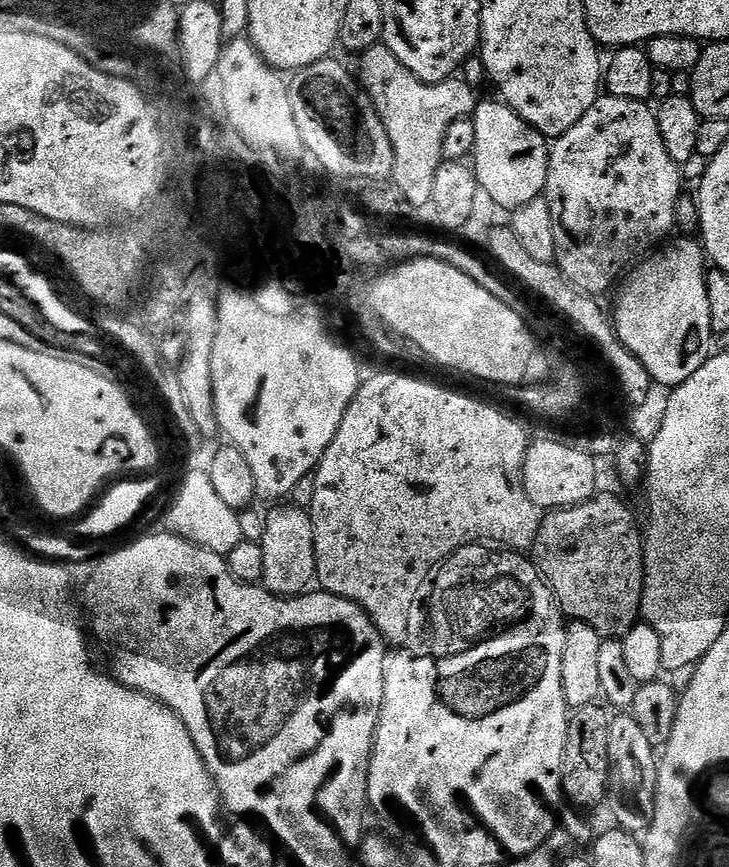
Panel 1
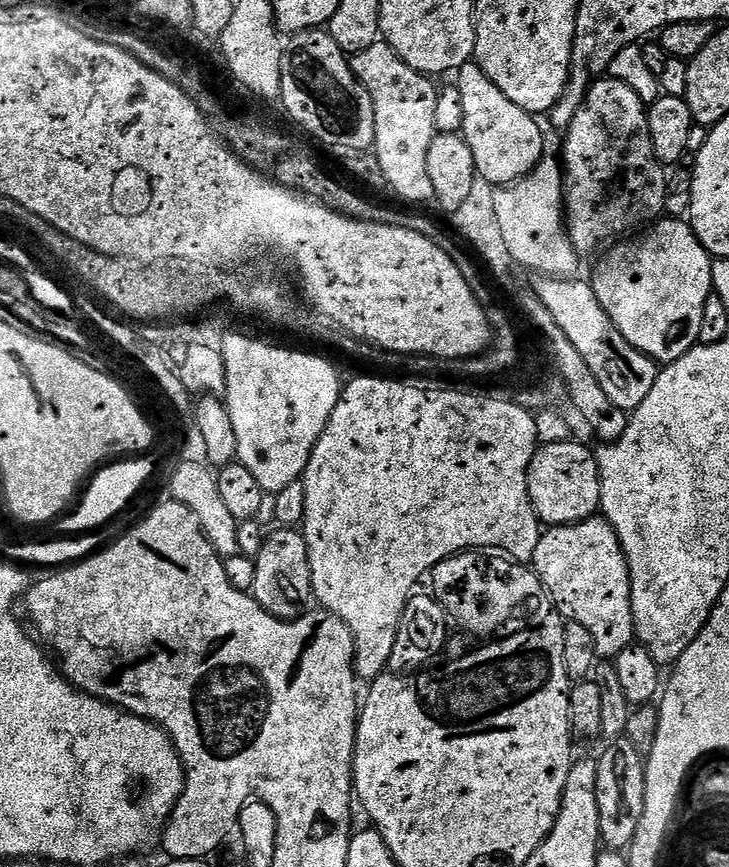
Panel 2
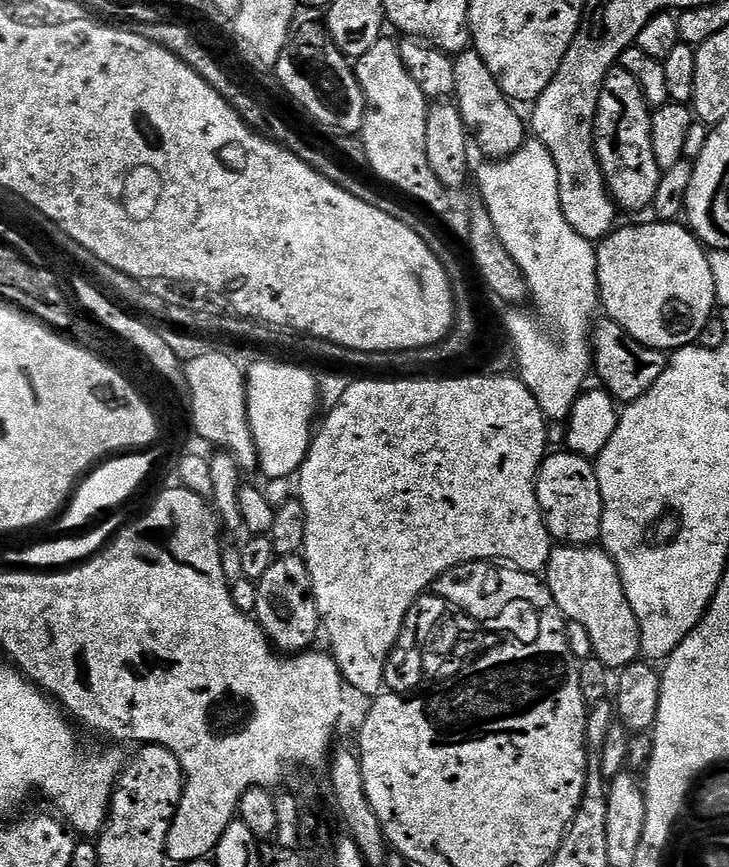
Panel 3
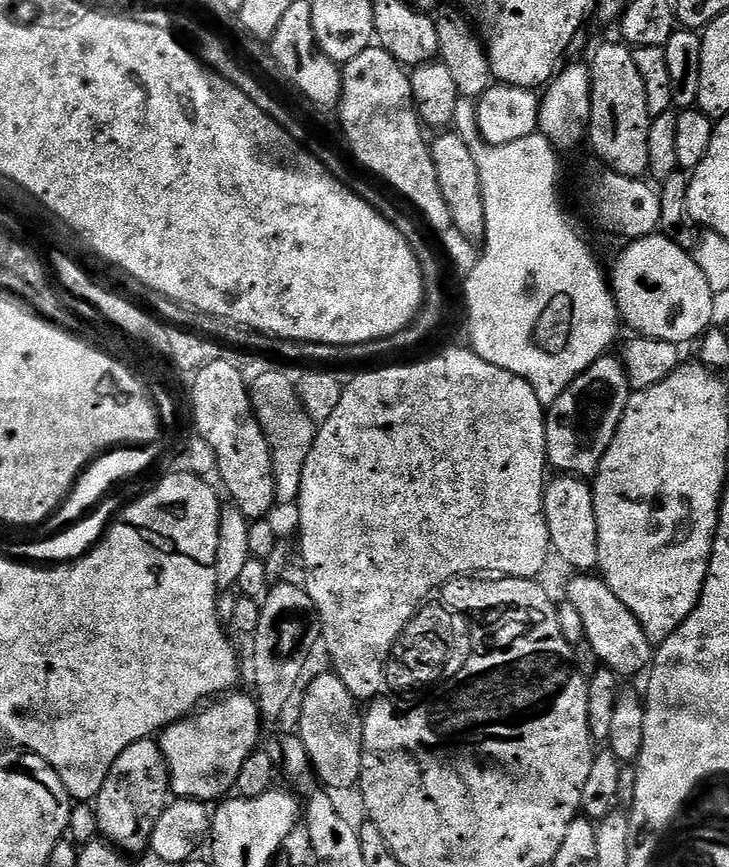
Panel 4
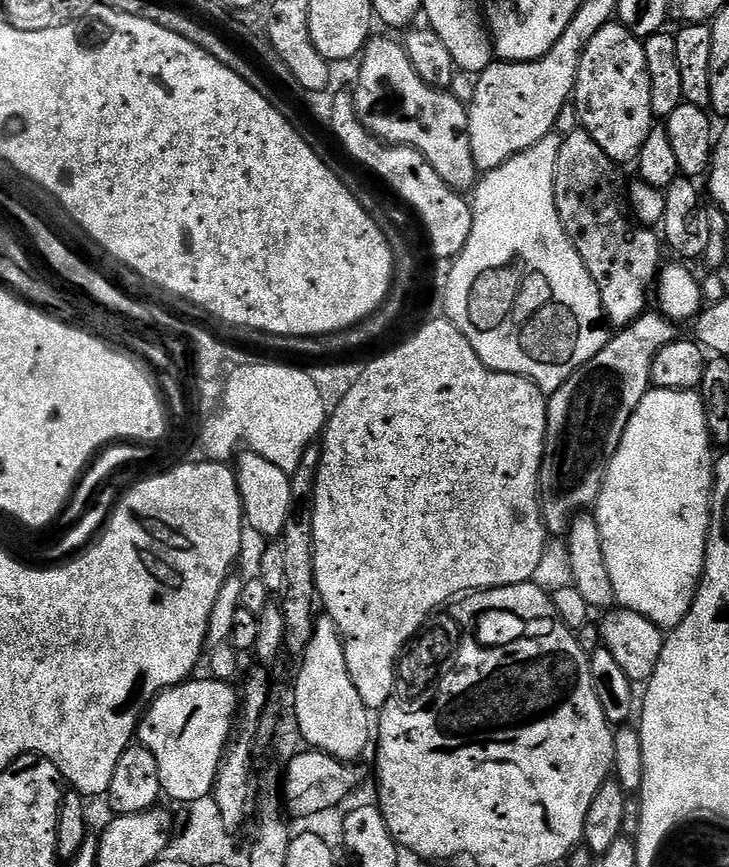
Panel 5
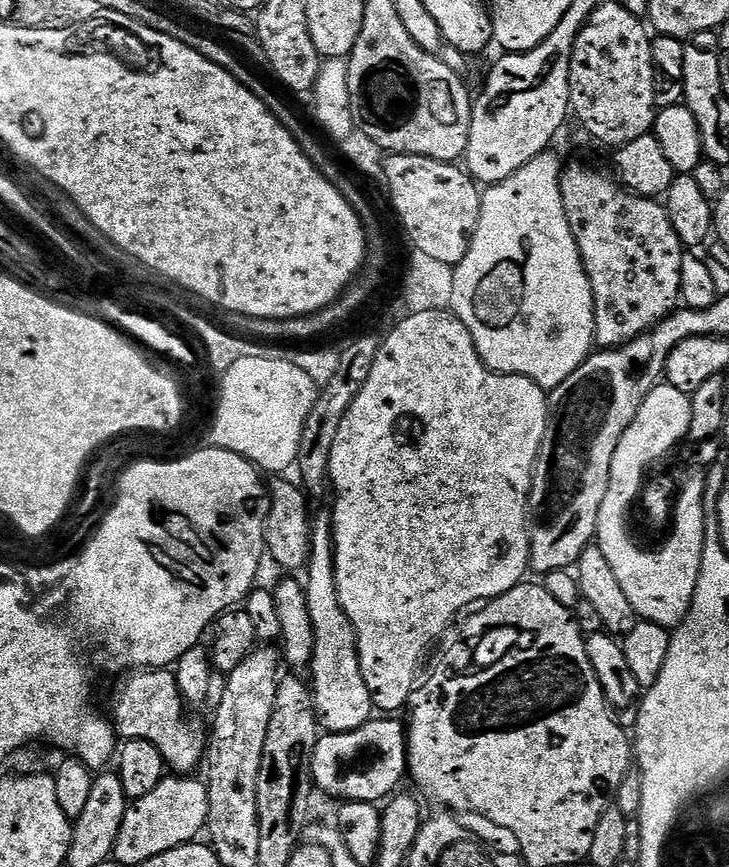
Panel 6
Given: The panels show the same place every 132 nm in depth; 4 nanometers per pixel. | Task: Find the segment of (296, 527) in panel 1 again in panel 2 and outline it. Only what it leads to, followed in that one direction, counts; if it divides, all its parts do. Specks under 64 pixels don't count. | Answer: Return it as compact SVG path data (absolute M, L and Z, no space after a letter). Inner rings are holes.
M281 527L277 531L265 539L262 550L254 558L256 574L251 595L270 615L279 620L293 621L305 615L314 604L310 554L303 531L295 527Z

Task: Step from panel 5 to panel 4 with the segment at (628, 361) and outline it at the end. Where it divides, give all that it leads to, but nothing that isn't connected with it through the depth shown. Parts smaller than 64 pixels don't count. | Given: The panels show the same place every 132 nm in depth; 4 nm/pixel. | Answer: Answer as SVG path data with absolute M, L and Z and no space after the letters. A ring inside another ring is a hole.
M605 354L576 379L546 412L546 446L548 462L557 473L581 478L596 475L614 434L626 414L626 406L634 389L628 380L623 359Z

